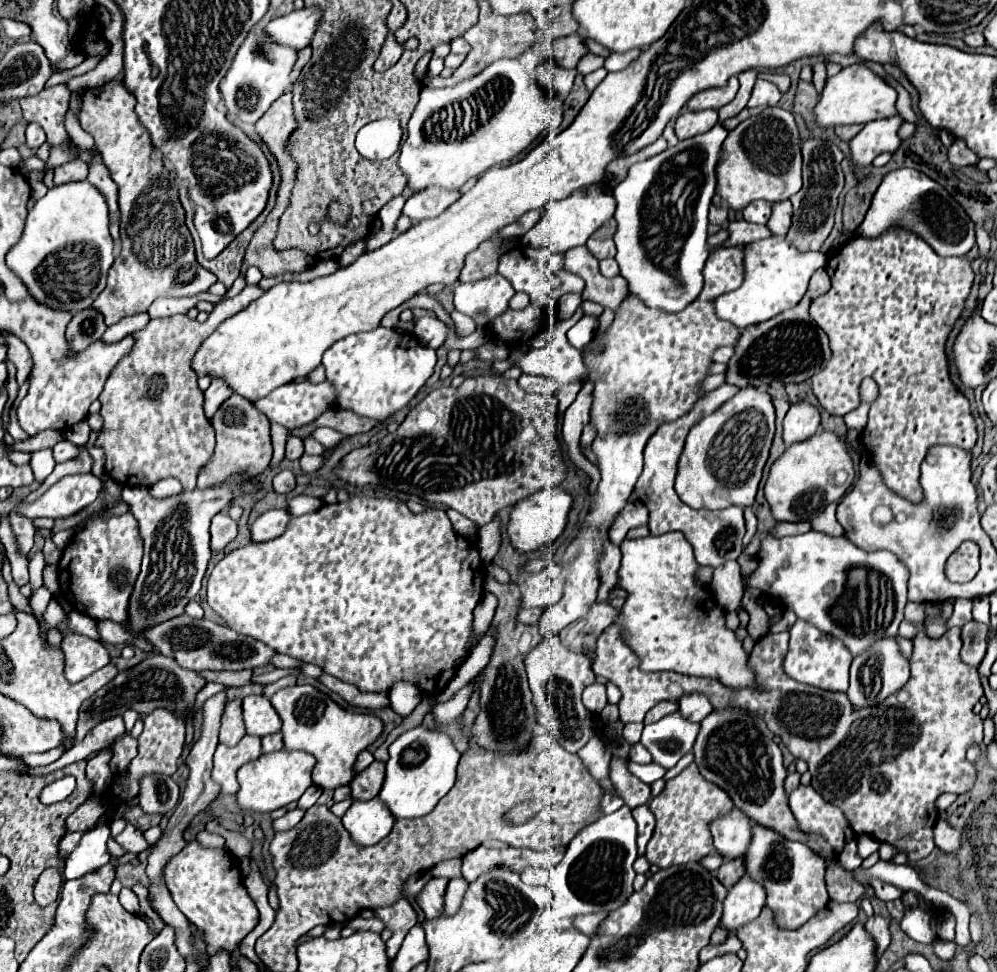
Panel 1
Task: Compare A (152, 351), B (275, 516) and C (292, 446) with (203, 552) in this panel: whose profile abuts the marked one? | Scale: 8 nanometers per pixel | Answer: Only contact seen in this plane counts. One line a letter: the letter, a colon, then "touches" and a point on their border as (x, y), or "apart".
A: touches (135, 485)
B: apart
C: apart

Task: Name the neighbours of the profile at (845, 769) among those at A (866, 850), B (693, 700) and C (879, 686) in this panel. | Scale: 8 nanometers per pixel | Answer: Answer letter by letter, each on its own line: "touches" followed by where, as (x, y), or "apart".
A: touches (871, 837)
B: touches (703, 695)
C: touches (886, 697)

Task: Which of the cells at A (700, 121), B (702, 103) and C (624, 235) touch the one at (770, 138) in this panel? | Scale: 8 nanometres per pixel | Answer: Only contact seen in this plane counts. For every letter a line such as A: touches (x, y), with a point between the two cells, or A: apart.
A: apart
B: apart
C: touches (719, 160)

